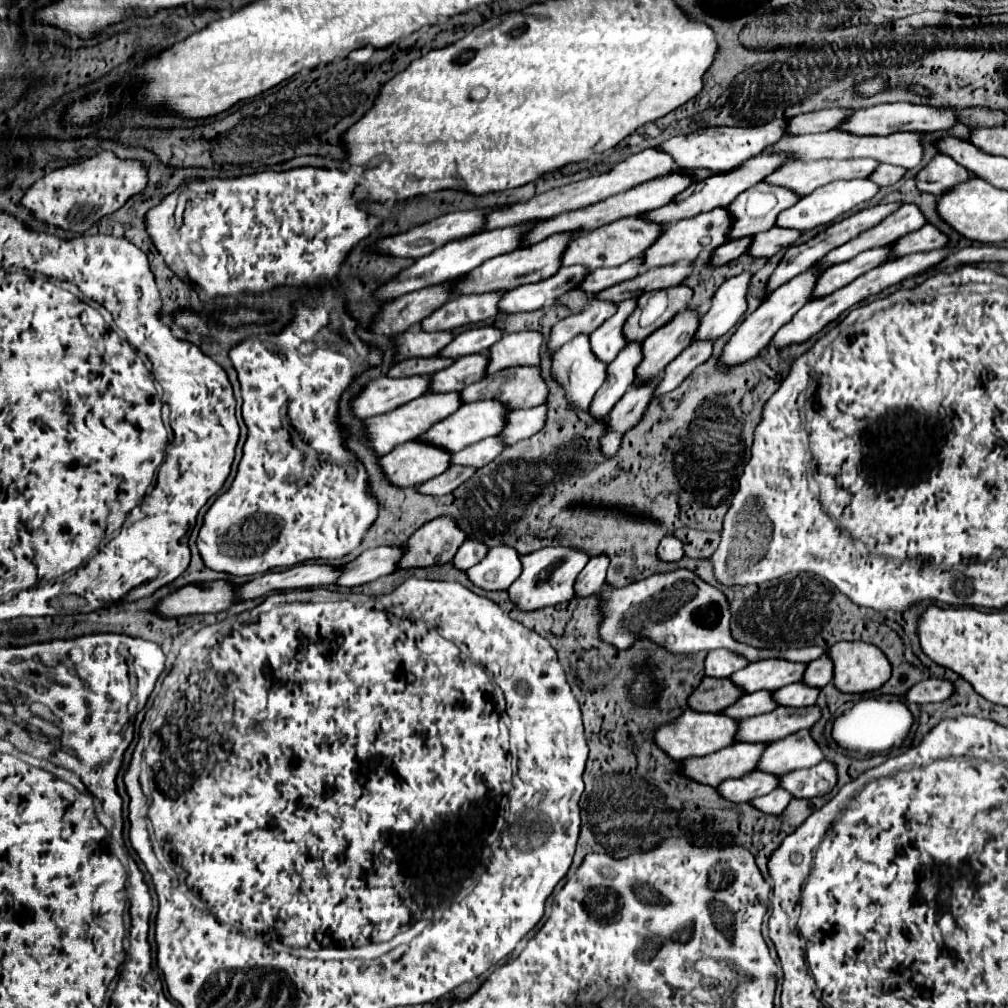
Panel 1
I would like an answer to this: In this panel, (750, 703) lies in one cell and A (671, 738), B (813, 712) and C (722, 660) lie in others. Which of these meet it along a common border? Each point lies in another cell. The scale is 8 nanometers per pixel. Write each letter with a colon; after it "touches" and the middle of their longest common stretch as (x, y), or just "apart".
A: touches (730, 716)
B: touches (759, 714)
C: apart

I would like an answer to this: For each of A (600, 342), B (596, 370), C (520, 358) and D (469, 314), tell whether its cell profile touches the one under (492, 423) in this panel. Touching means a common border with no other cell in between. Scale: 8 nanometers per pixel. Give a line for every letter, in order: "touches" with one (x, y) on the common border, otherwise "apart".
A: apart
B: apart
C: apart
D: apart

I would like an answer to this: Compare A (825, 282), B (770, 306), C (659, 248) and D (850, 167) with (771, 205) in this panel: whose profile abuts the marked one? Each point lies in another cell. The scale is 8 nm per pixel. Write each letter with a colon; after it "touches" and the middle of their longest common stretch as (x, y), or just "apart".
A: apart
B: apart
C: touches (734, 221)
D: touches (783, 186)

